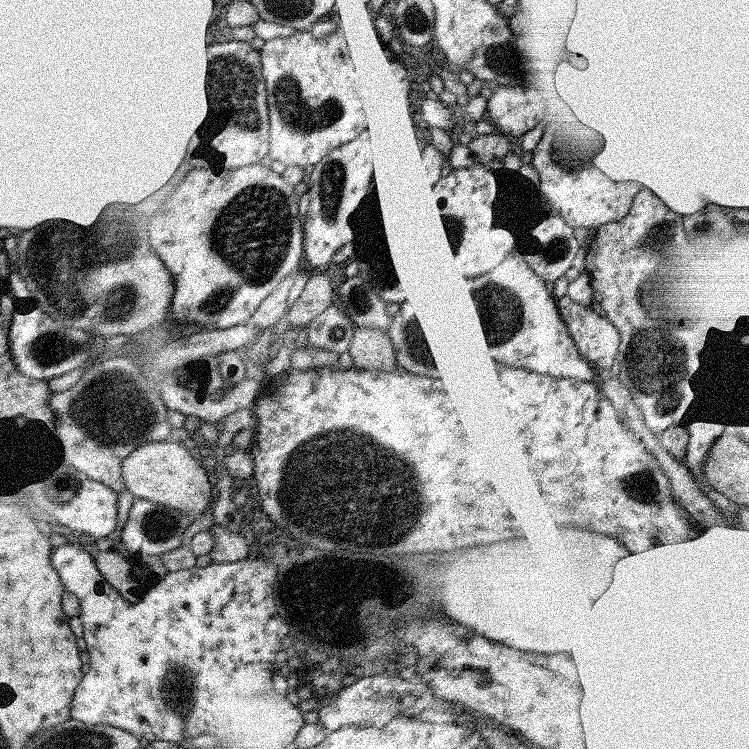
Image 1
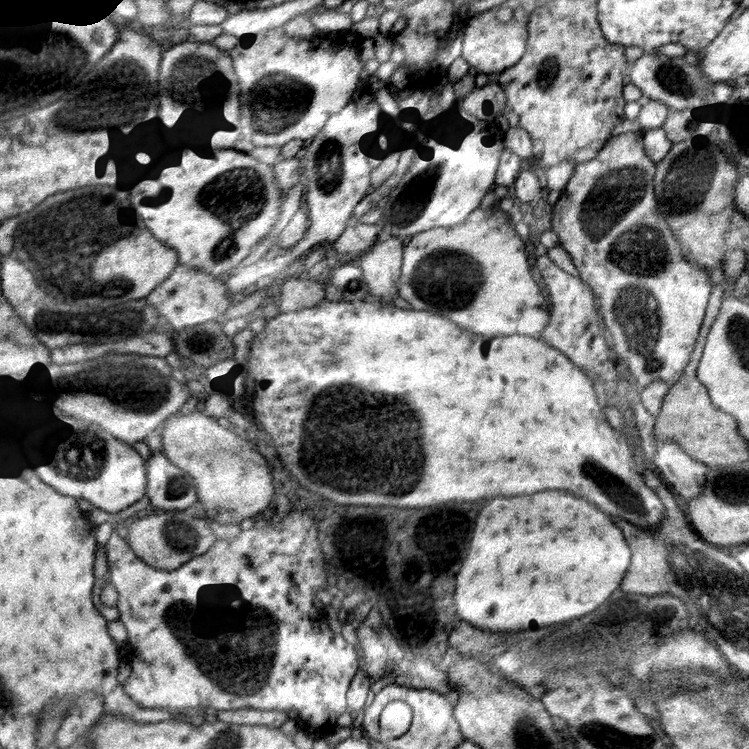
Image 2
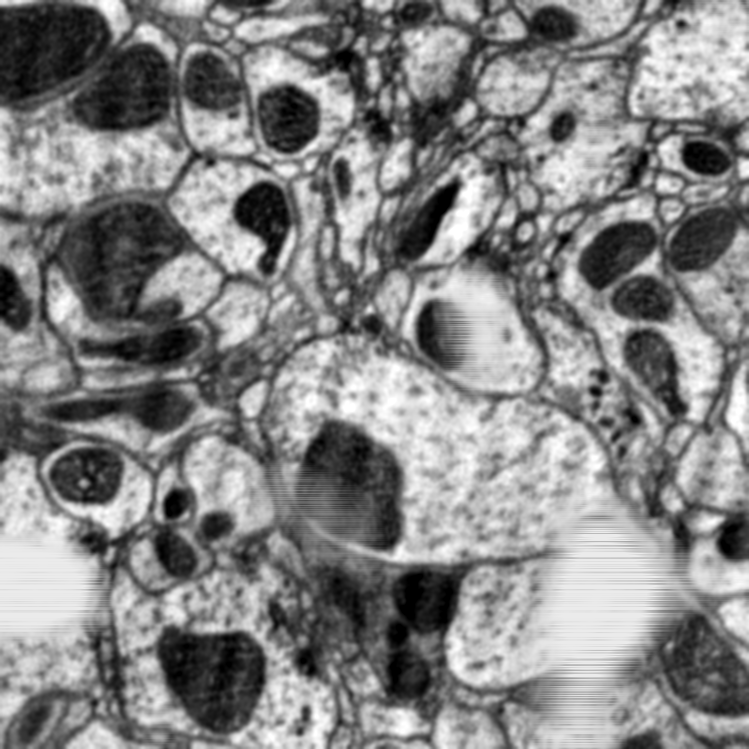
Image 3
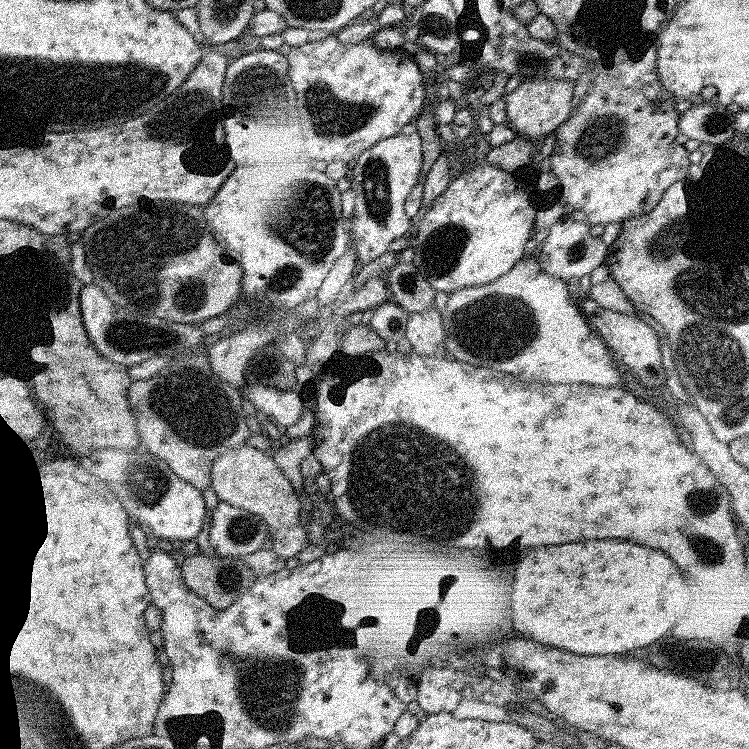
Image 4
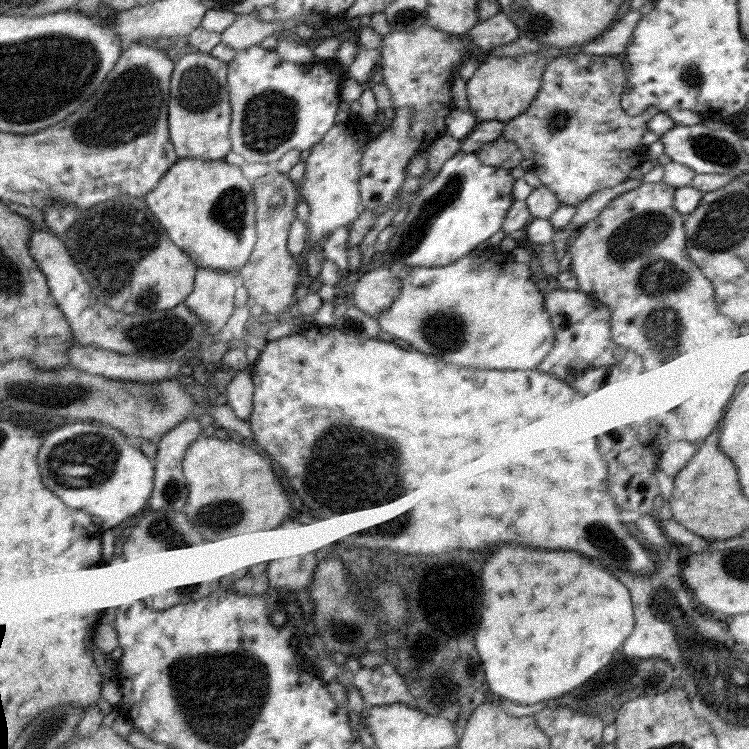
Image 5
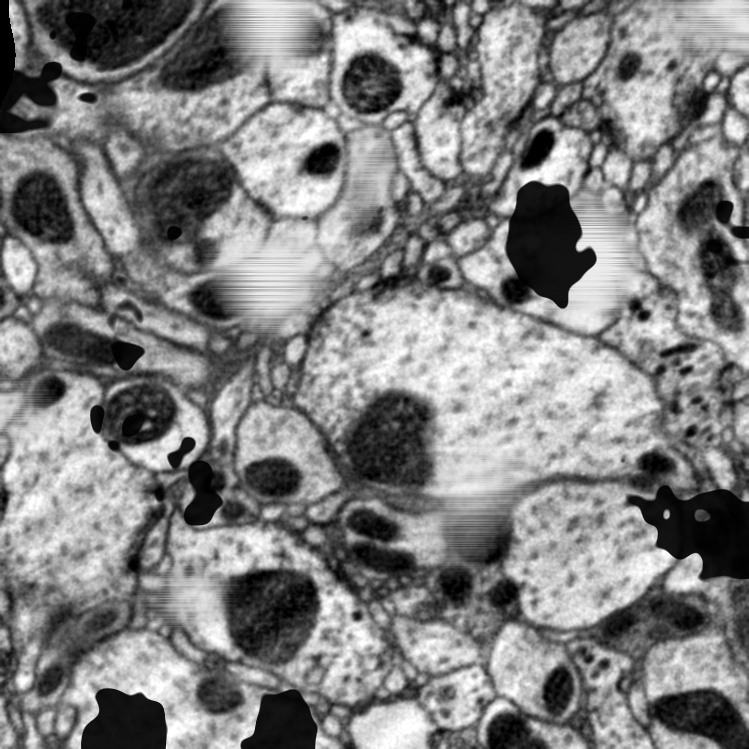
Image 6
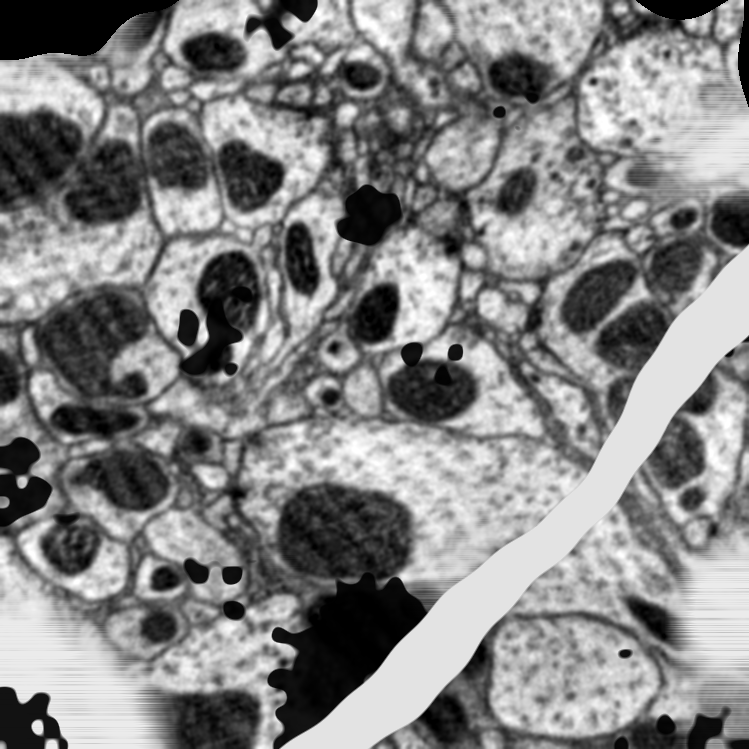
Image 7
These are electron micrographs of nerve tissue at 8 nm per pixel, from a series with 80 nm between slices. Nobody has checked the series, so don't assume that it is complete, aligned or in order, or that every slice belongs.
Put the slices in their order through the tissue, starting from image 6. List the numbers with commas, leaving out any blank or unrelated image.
6, 5, 3, 2, 7, 4, 1

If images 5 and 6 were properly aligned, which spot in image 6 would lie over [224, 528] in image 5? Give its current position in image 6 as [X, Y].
[272, 487]

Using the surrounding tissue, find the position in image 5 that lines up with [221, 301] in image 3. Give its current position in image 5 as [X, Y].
[192, 296]

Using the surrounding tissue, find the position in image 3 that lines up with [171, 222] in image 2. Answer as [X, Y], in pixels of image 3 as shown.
[214, 239]

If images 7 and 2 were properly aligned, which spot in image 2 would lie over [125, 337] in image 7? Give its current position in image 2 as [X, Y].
[107, 236]

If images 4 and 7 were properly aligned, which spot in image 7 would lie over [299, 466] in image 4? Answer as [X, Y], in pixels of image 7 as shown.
[225, 519]

